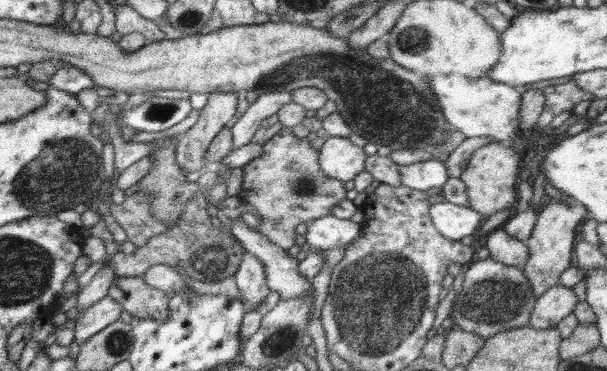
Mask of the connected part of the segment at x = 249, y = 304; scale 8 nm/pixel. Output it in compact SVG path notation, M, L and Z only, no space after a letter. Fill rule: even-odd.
M246 252L234 274L234 279L248 311L257 311L269 293L262 261Z

